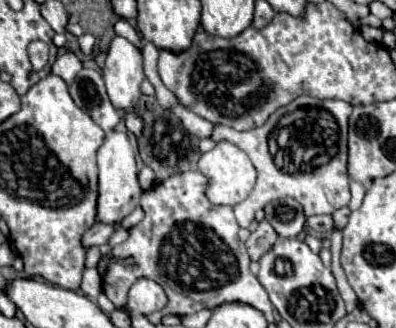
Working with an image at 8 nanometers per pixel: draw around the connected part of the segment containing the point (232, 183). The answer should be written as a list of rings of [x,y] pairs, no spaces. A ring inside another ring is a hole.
[[[220,141],[212,151],[204,153],[198,161],[198,171],[202,171],[208,177],[206,195],[214,205],[238,205],[250,195],[256,183],[256,169],[250,157],[230,141]]]

